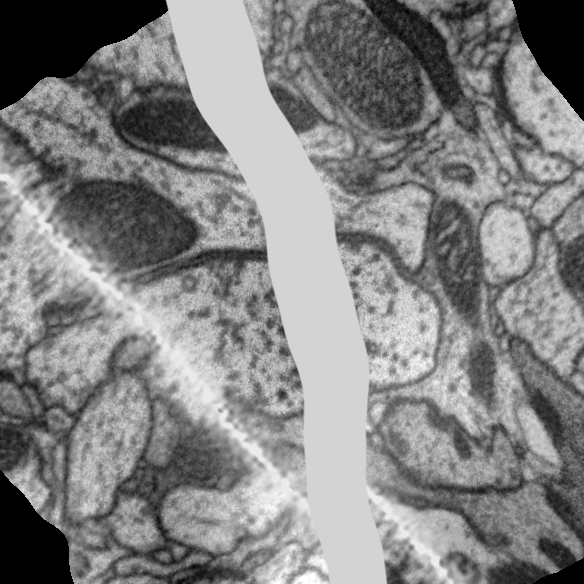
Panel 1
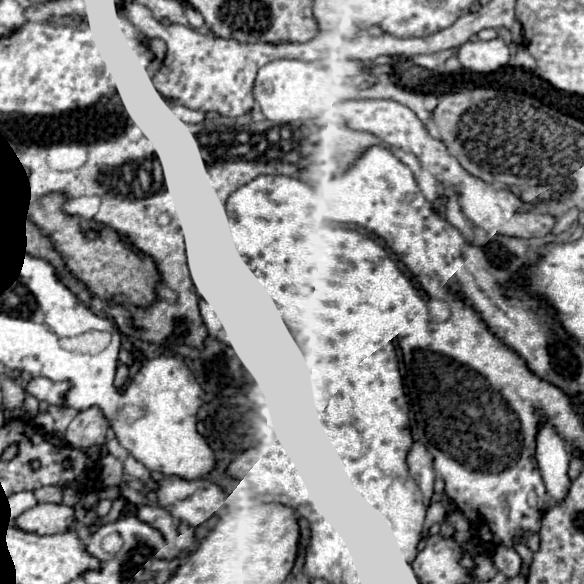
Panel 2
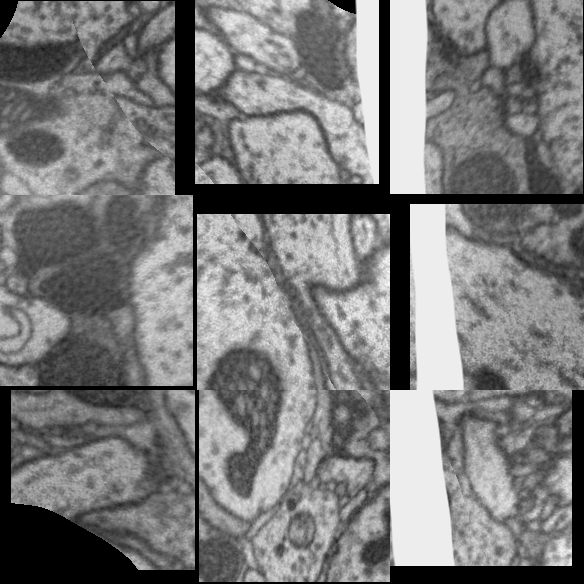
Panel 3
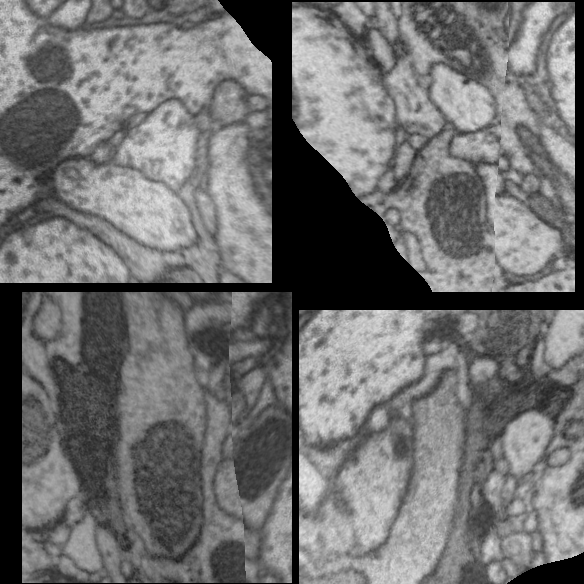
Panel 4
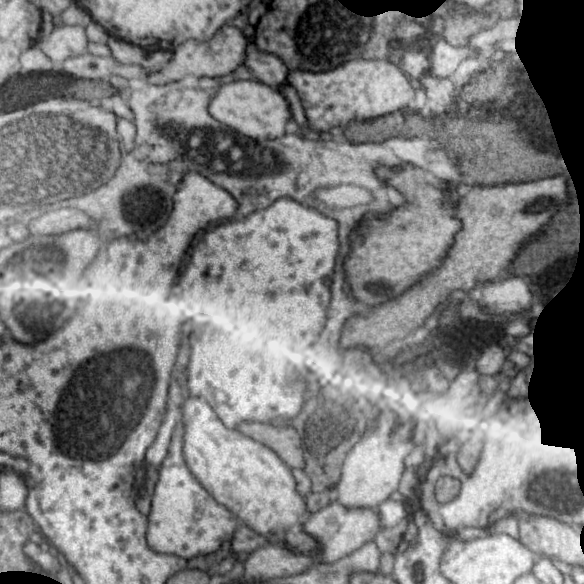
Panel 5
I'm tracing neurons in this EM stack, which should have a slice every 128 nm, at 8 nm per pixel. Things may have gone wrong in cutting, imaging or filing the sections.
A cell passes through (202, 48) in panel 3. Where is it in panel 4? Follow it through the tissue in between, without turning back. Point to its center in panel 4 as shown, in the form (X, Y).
(469, 106)

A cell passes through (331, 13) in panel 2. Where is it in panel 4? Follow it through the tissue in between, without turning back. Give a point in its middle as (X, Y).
(480, 146)

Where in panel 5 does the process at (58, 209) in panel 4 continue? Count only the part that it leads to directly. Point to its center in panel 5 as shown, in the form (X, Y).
(287, 444)

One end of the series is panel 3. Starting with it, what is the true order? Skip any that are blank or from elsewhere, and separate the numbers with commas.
3, 2, 1, 5, 4

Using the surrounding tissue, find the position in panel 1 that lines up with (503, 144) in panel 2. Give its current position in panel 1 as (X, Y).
(383, 93)

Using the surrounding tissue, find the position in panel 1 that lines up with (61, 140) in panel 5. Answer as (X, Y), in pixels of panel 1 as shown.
(381, 75)

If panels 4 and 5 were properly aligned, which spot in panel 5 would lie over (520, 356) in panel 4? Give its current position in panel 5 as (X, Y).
(360, 426)

